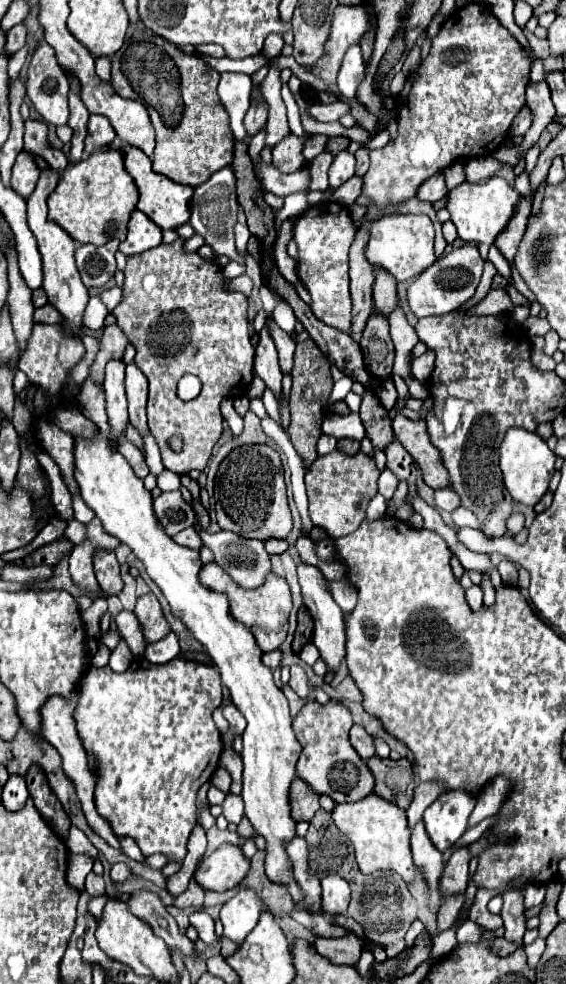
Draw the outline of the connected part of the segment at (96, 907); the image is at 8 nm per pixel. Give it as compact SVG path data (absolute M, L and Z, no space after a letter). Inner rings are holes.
M107 895L93 897L93 899L91 899L91 903L89 903L89 911L91 911L91 915L95 917L95 921L97 921L97 923L99 923L99 919L101 919L101 913L103 913L105 903L107 903Z

